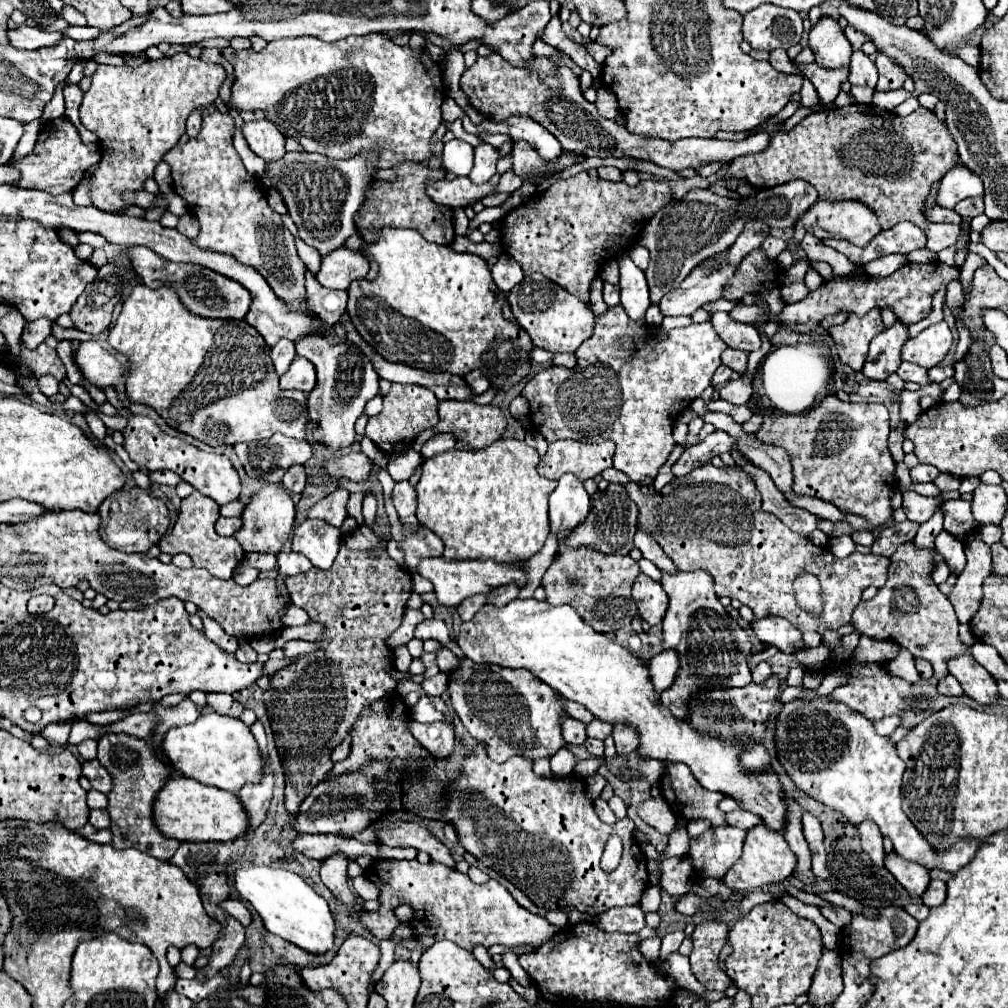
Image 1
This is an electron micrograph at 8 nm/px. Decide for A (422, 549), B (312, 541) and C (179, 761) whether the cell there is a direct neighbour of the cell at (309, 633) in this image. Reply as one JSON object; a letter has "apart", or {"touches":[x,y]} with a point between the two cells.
{"A":"apart","B":"apart","C":"apart"}

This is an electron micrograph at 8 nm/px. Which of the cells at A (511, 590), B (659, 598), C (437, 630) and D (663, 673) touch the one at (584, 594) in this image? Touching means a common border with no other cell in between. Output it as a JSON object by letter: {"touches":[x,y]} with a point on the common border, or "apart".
{"A":"apart","B":{"touches":[631,593]},"C":"apart","D":"apart"}

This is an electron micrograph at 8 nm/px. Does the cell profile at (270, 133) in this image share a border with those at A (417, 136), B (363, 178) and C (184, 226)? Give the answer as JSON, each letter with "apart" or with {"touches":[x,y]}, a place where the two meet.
{"A":{"touches":[275,126]},"B":{"touches":[277,159]},"C":"apart"}

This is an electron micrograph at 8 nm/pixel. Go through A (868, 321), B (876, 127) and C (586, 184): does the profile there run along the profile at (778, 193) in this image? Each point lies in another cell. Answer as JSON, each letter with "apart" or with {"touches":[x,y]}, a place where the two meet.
{"A":"apart","B":{"touches":[794,180]},"C":{"touches":[657,212]}}

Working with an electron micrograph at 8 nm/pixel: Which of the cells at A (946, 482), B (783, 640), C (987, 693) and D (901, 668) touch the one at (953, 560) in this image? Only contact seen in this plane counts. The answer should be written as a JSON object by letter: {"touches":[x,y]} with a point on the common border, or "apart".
{"A":"apart","B":"apart","C":"apart","D":"apart"}

